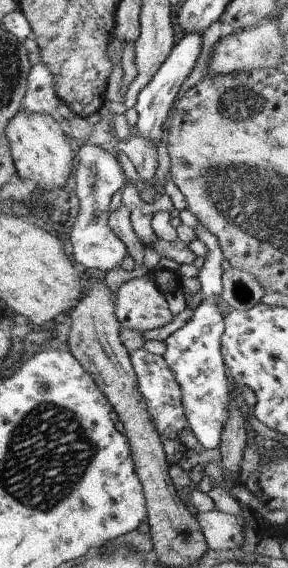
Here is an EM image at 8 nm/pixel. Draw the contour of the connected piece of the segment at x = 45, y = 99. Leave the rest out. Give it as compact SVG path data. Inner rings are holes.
M40 61L30 69L22 107L30 112L45 112L56 116L59 102L61 99L56 95L50 69Z

